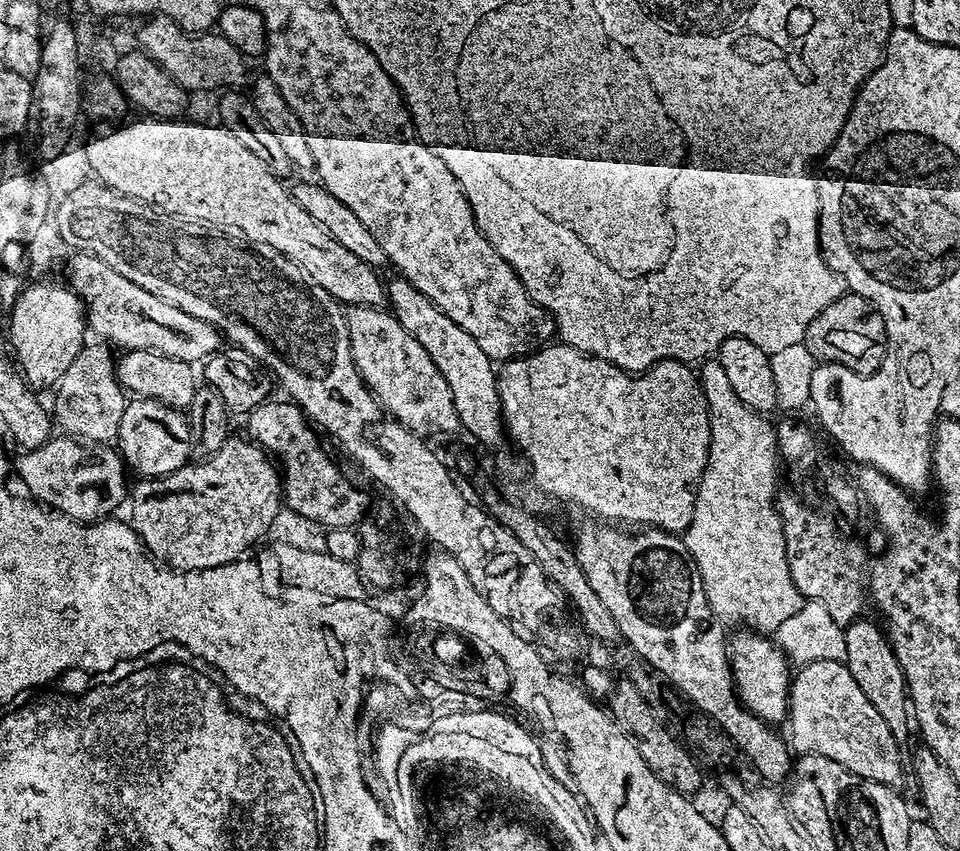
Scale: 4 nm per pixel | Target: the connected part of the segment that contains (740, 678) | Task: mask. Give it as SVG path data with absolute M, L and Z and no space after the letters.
M756 630L740 632L731 637L728 654L732 661L732 676L743 703L767 722L775 722L790 712L790 660L775 639Z

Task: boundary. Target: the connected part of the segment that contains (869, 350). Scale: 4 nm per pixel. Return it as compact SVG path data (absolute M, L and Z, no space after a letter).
M845 294L839 296L822 314L820 320L814 318L812 327L812 352L817 361L830 364L841 364L855 372L865 374L876 372L884 360L884 352L888 349L888 335L882 314L872 301L864 296Z

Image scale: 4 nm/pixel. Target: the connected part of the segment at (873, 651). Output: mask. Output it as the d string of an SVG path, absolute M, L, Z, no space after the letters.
M857 618L843 629L844 642L842 656L846 661L854 682L870 698L874 710L882 714L886 726L896 735L897 741L904 742L910 728L910 701L908 698L908 683L904 680L904 671L896 657L896 651L888 640L885 629L872 620Z

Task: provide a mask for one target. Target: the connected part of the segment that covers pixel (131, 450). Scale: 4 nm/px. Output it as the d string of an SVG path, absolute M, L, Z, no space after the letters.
M132 398L124 405L122 422L118 433L118 450L125 461L128 460L140 471L141 477L164 476L189 463L190 457L184 453L184 444L190 439L189 433L171 432L163 420L169 409L152 398Z

